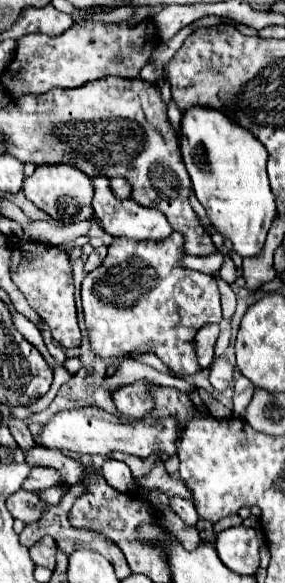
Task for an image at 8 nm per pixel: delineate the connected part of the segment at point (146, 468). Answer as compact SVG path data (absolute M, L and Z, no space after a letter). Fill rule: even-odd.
M111 453L107 455L109 459L119 459L123 463L127 463L131 467L131 473L135 479L143 479L151 473L153 469L153 463L155 463L155 457L147 457L147 459L139 459L135 455L125 455L125 453Z

